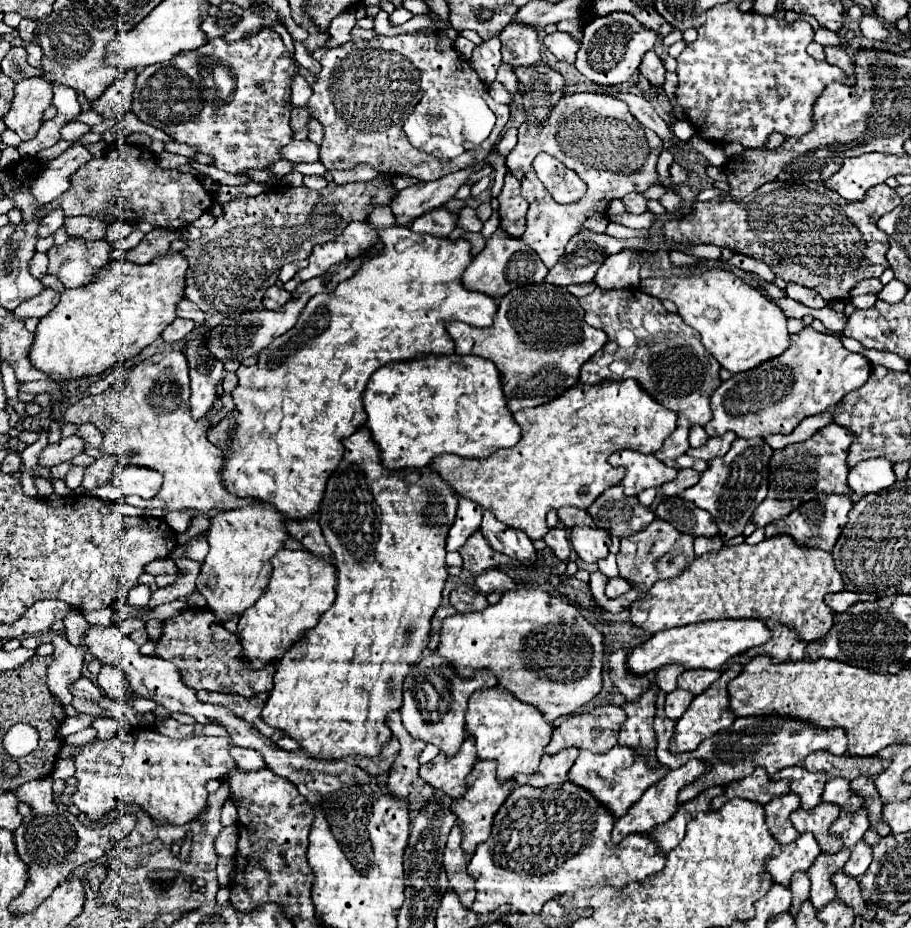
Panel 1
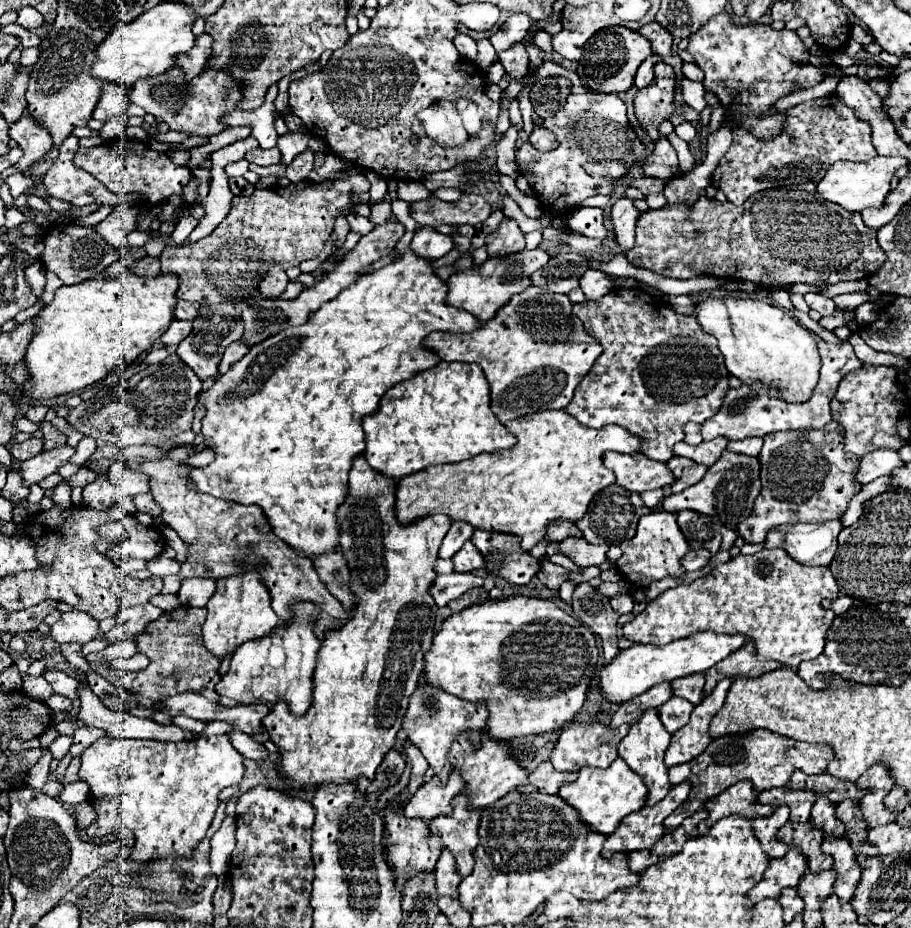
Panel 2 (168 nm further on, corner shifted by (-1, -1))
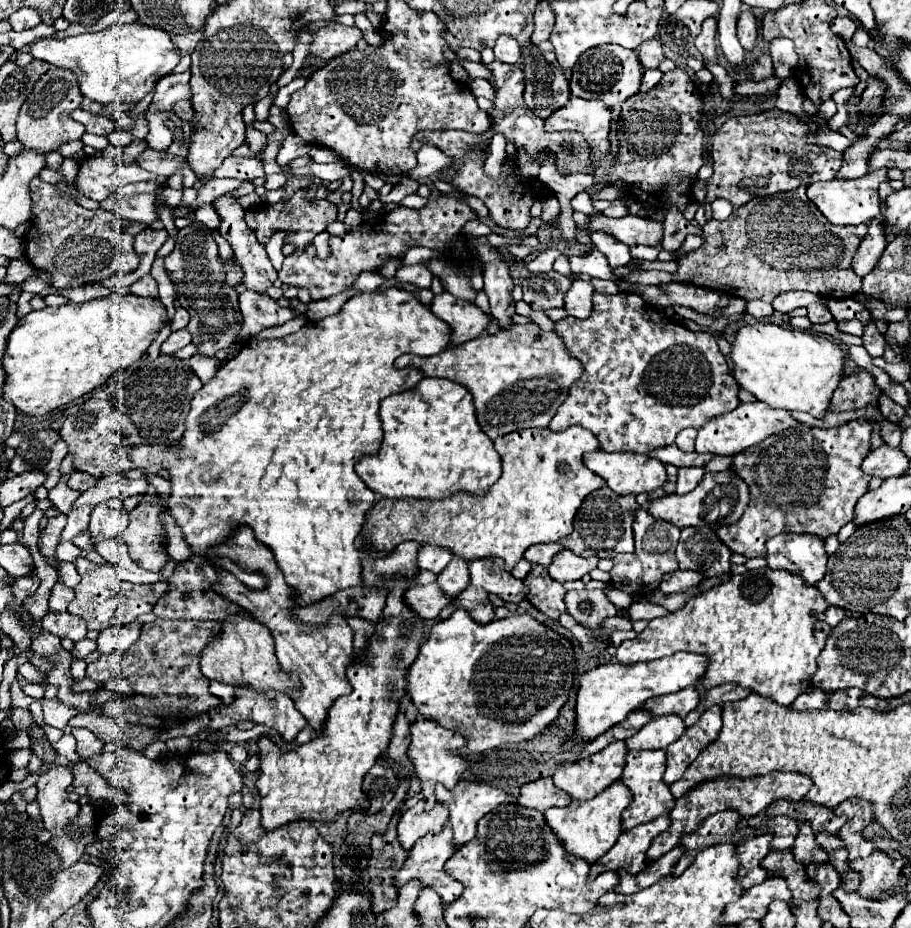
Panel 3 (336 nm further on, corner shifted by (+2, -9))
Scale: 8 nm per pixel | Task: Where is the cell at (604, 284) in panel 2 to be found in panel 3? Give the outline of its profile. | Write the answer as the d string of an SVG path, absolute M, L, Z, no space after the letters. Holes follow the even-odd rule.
M572 281L572 287L564 295L564 309L576 319L586 319L592 311L592 283Z

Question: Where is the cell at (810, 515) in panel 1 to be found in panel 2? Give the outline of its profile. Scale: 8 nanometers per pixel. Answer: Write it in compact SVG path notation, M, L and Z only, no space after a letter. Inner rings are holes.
M839 519L825 523L777 525L767 533L765 547L781 547L803 565L829 565L837 551L837 535L841 529L843 525Z

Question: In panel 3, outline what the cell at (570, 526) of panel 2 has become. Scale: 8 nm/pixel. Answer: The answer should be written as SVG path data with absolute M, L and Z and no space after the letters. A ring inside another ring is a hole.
M544 543L544 545L532 545L532 549L528 549L528 553L524 553L524 559L534 563L534 565L542 565L548 567L552 557L556 553L560 553L562 547L558 543Z

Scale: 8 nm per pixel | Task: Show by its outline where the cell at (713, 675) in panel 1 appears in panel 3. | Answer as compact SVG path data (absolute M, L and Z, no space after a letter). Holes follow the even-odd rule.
M694 687L682 689L680 693L670 693L664 697L652 697L650 701L644 701L640 705L640 709L652 713L654 717L660 715L678 715L678 717L686 717L690 711L694 711L698 707L698 691Z

